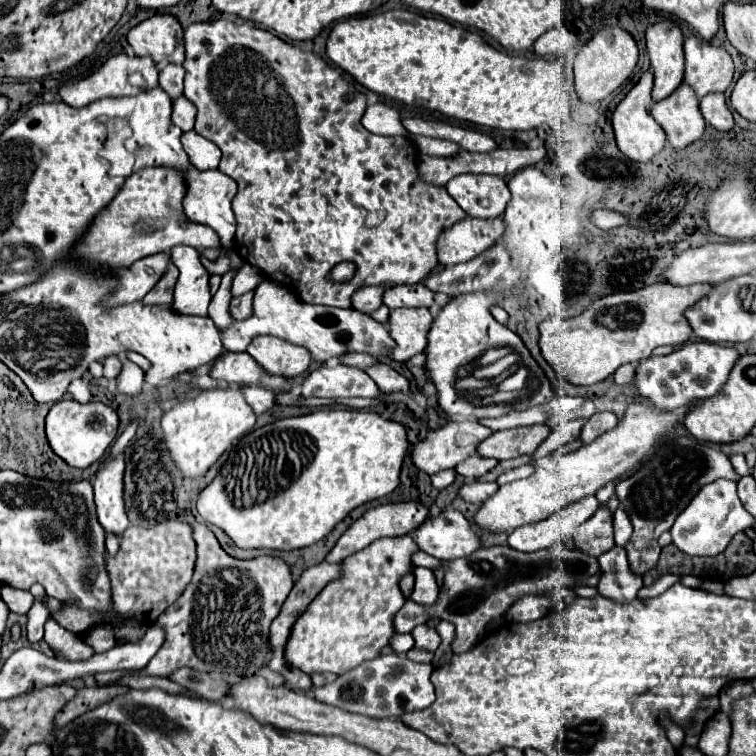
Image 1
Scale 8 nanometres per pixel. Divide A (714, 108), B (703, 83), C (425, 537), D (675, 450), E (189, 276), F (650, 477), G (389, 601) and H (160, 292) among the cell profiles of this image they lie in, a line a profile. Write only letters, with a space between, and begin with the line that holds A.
A
B
C
D F
E
G
H

